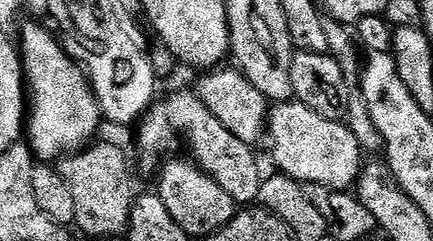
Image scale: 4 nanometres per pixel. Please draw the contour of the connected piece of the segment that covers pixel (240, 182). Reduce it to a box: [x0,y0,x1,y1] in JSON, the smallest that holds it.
[138,90,264,205]

